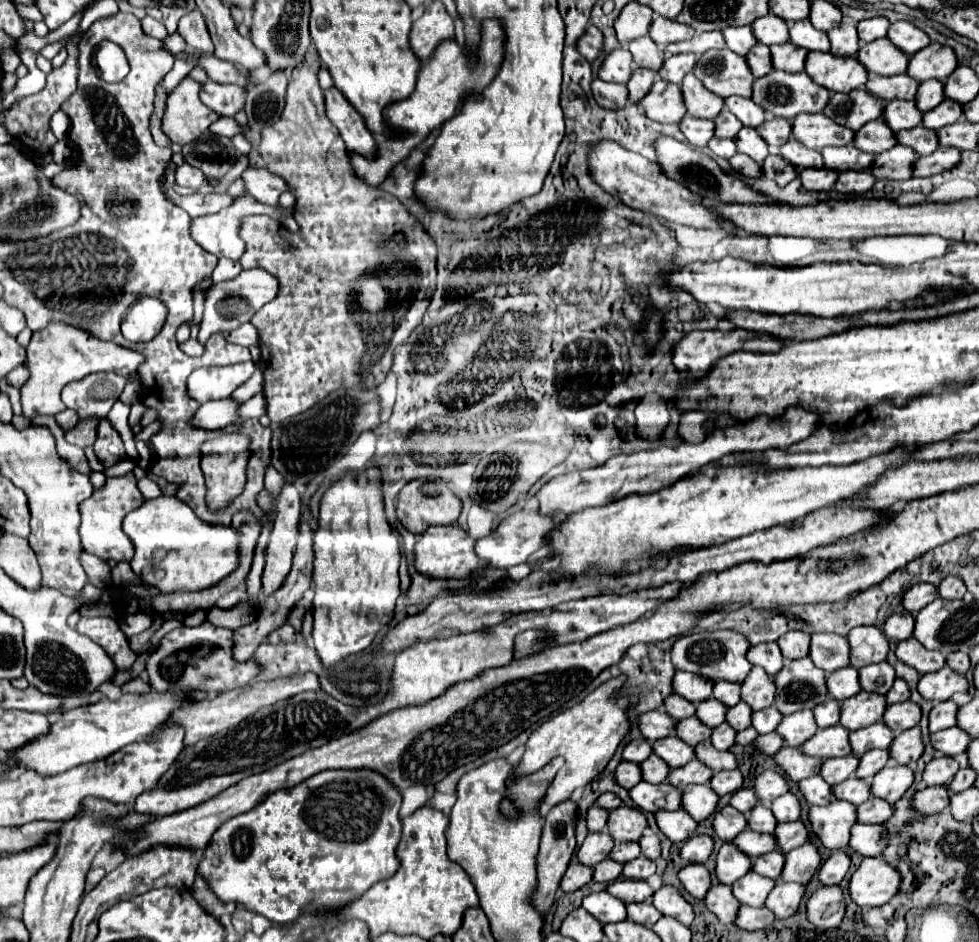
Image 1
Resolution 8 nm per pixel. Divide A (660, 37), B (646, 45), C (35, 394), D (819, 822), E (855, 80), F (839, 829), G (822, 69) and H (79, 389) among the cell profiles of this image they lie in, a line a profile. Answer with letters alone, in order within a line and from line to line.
A
B
C
D F
E G
H

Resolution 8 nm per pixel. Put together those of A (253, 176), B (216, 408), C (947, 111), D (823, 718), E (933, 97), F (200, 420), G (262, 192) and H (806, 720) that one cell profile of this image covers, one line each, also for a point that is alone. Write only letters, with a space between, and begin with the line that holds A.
A G
B F
C
D
E
H

